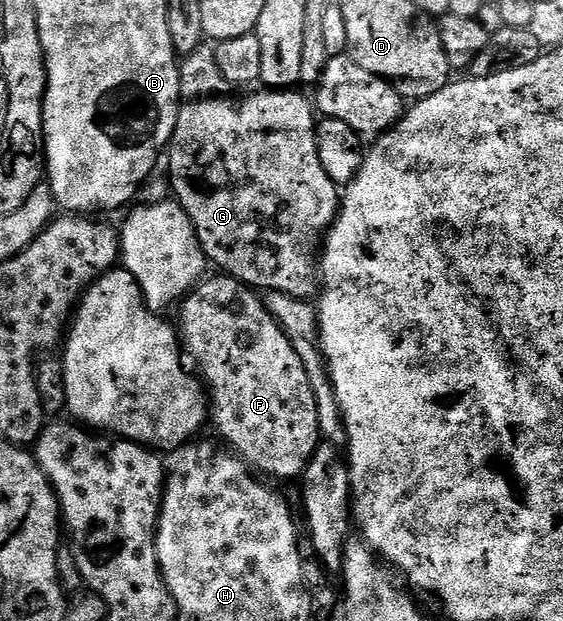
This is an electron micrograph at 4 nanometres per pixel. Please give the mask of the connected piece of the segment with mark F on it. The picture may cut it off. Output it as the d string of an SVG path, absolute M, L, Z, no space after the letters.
M219 273L216 276L216 279L204 278L182 300L181 306L178 308L178 311L180 310L179 323L177 322L177 331L181 336L182 346L185 348L186 354L188 351L199 362L199 367L203 370L203 375L201 374L202 382L209 388L210 422L212 424L215 422L216 429L223 434L224 440L222 439L222 442L232 452L242 456L256 472L262 473L264 476L272 475L275 479L298 480L303 472L307 470L307 463L313 457L313 453L321 442L318 427L317 401L314 400L313 389L310 388L308 374L305 373L305 365L303 364L300 348L296 344L295 347L291 344L290 337L279 328L278 321L267 312L266 305L258 299L260 296L252 288L248 287L246 283L240 283L238 279L231 278L229 275Z

